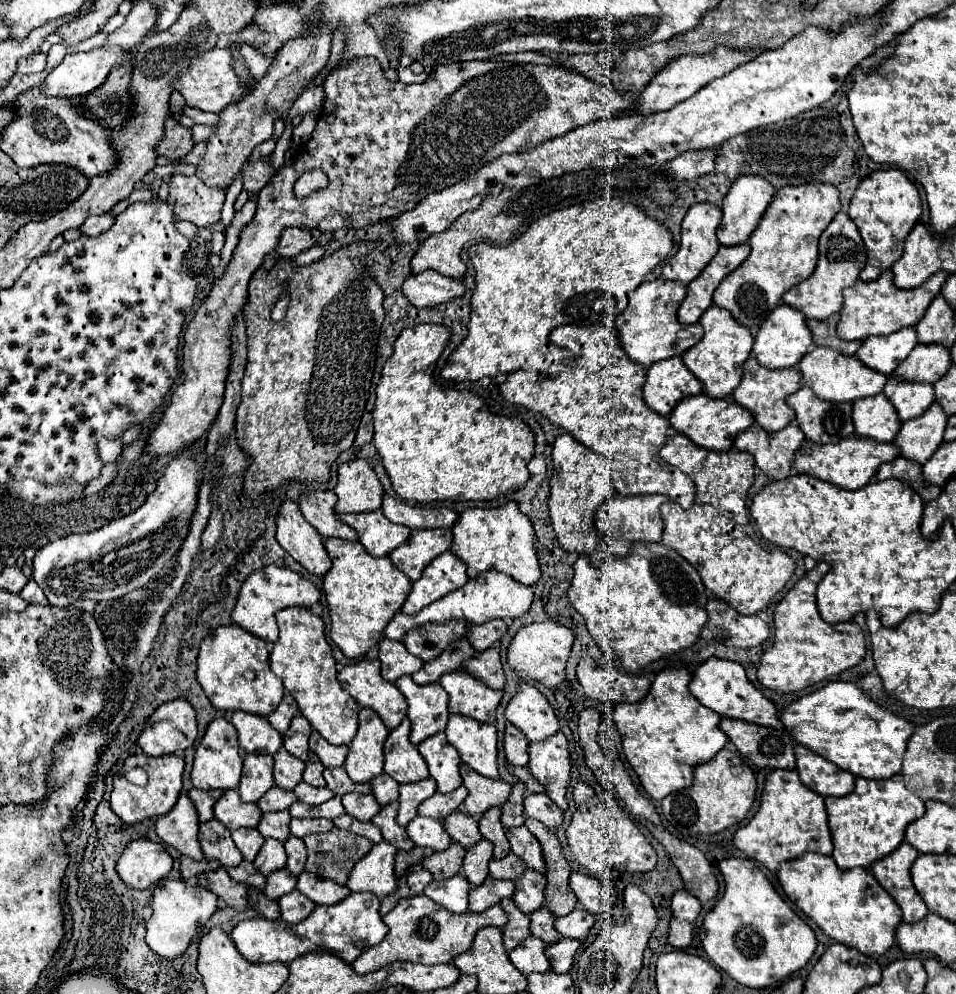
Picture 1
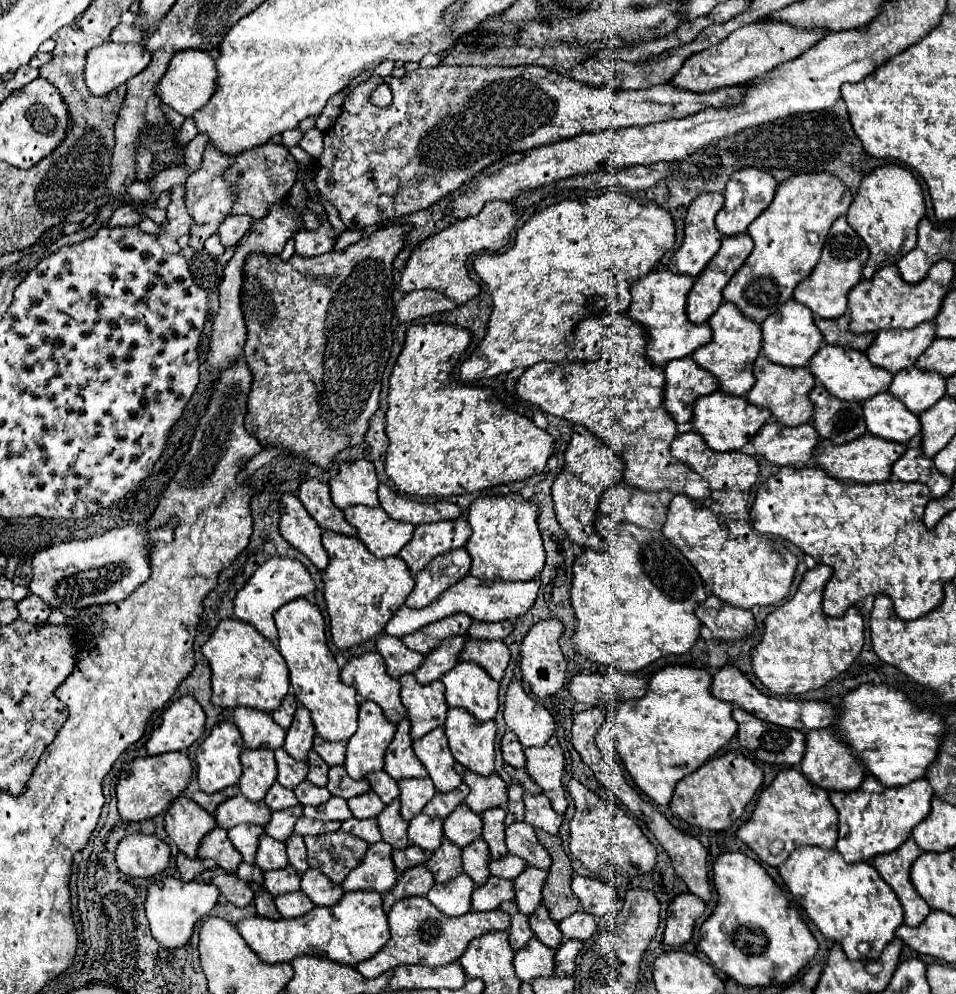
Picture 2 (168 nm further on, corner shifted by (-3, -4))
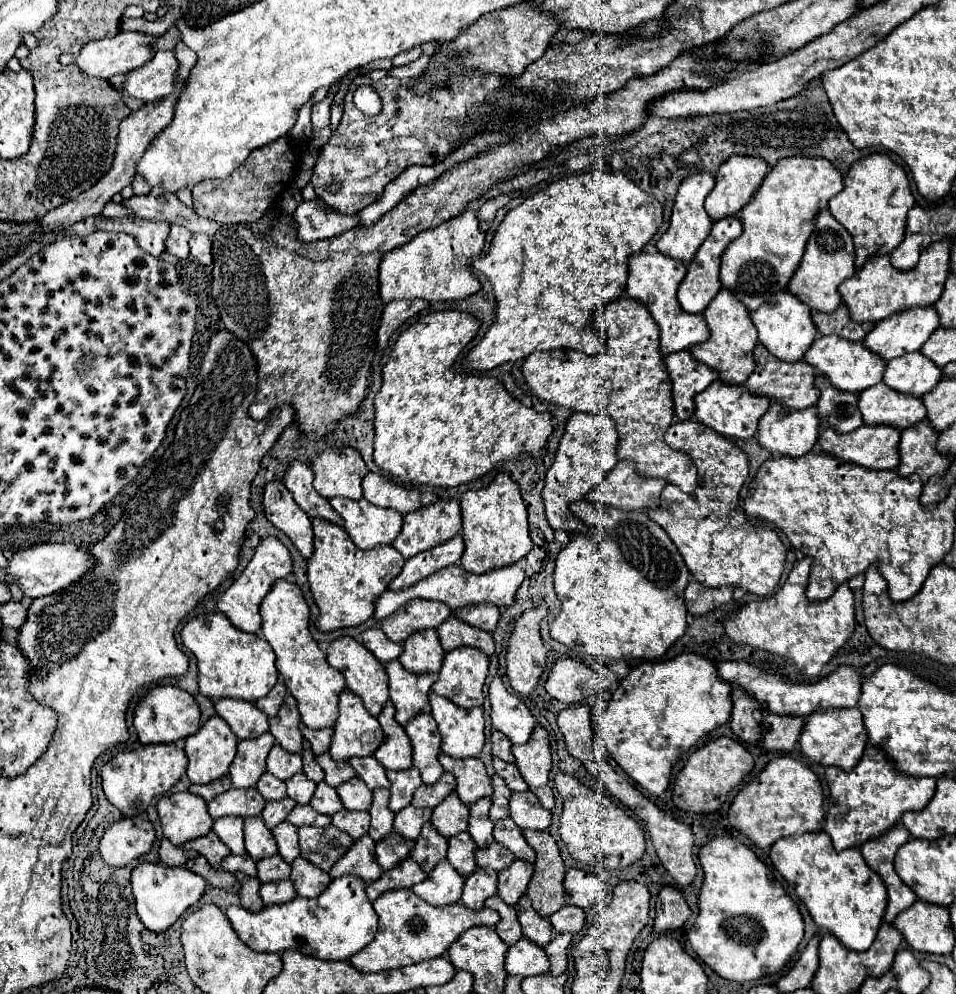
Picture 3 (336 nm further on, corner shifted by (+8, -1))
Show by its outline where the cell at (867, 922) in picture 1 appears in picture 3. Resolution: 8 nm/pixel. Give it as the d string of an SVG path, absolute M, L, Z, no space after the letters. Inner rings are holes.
M820 830L780 838L772 844L770 858L786 882L794 884L798 898L806 904L816 926L832 932L848 950L864 952L870 948L886 910L886 886L880 876L868 868L858 848L836 852L830 836Z

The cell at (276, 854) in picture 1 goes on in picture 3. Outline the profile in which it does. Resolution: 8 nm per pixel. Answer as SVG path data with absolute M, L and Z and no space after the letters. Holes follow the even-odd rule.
M262 816L244 818L244 840L246 840L246 852L254 858L254 862L278 854L276 840L272 832L266 828Z

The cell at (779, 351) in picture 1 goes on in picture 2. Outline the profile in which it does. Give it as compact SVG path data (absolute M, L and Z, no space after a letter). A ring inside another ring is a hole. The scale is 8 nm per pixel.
M789 299L787 303L783 303L783 307L779 307L777 313L769 315L763 323L763 345L761 351L763 355L777 363L777 365L785 365L785 367L807 367L807 363L811 361L811 357L815 355L815 351L823 345L823 335L817 331L815 323L813 323L813 313L811 309L807 309L805 305Z

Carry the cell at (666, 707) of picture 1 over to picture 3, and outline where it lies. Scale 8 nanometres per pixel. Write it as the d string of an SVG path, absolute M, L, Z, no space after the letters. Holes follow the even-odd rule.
M684 652L684 654L680 654L680 656L676 656L676 658L668 660L668 662L642 662L642 664L638 664L626 678L620 680L620 684L618 684L618 688L616 688L616 692L614 692L614 696L612 696L612 700L610 700L610 704L608 704L608 708L606 708L604 714L600 716L602 742L604 742L604 746L608 748L610 756L618 762L618 766L620 766L640 788L644 788L648 794L658 796L658 794L662 794L662 792L668 788L672 766L674 766L674 762L680 758L680 754L686 752L686 750L690 750L690 748L692 748L702 736L706 736L708 732L712 732L714 728L722 726L724 722L728 722L730 712L732 712L730 692L732 692L732 684L724 684L724 680L720 680L720 676L716 676L716 664L710 662L708 658L696 654L696 652Z

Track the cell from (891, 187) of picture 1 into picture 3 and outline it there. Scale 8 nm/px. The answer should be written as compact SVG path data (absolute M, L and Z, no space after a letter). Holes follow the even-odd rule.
M872 154L856 160L850 172L844 174L844 190L830 198L828 210L852 234L856 246L856 270L872 256L890 254L906 232L906 214L914 206L914 196L902 166L886 154Z

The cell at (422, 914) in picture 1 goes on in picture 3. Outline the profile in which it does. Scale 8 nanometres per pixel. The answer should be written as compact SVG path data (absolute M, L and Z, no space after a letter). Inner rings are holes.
M388 890L380 894L372 904L378 914L378 932L364 950L360 950L350 958L352 966L360 972L392 970L408 966L412 962L438 958L468 928L494 926L500 920L498 912L490 908L470 910L464 908L464 904L460 902L452 906L430 906L422 898L418 898L412 890Z

